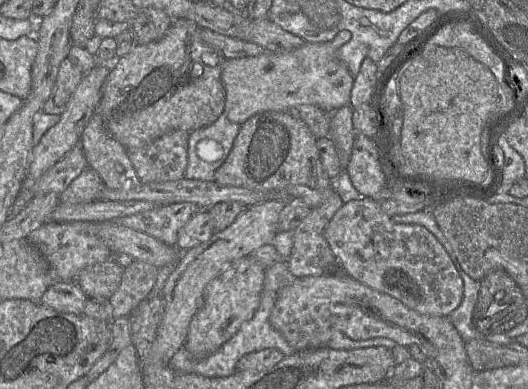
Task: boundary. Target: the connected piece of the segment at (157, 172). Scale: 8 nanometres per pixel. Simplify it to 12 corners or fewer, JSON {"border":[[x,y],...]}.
{"border":[[189,134],[126,149],[143,184],[184,177]]}

